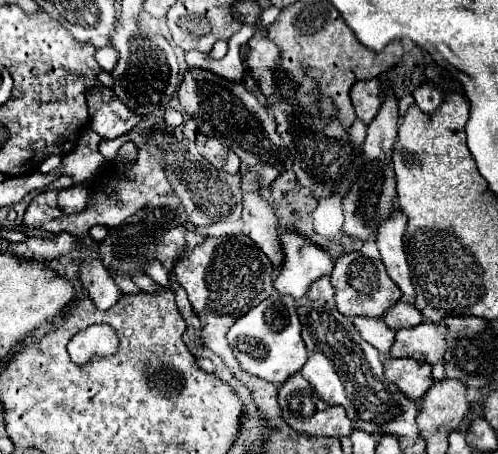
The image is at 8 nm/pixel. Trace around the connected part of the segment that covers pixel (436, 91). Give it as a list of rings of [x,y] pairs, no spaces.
[[[422,84],[412,92],[418,108],[422,112],[434,112],[440,102],[442,102],[442,90],[438,86],[430,86],[430,84]]]

